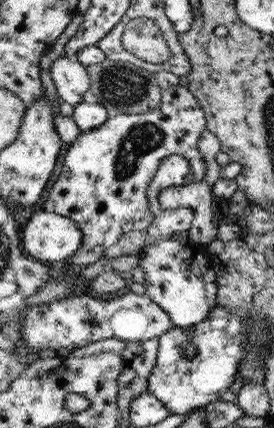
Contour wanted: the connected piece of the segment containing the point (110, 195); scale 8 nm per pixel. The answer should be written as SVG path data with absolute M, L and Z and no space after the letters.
M180 85L165 90L162 105L150 113L117 115L99 129L82 132L81 137L67 152L62 174L41 206L48 212L66 214L74 218L84 230L85 245L67 263L77 268L94 265L102 261L106 249L116 245L128 231L148 231L148 228L154 224L149 188L162 164L170 157L174 155L186 157L194 171L193 183L202 181L207 169L200 144L202 135L207 129L205 106L190 88Z

